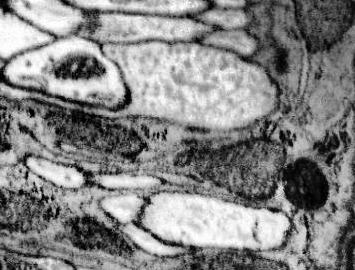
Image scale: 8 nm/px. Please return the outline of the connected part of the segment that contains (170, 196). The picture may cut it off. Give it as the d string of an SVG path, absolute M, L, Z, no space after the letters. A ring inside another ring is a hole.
M193 191L151 193L147 197L143 213L137 219L137 225L171 245L183 245L189 249L213 247L224 253L237 254L261 249L279 249L287 241L291 231L291 221L281 211L273 211L267 207L251 207Z

